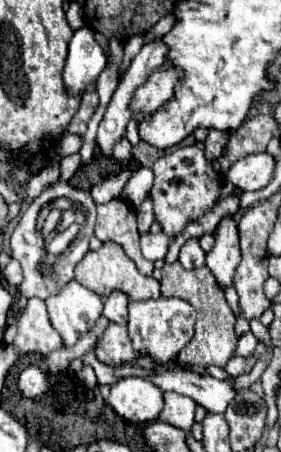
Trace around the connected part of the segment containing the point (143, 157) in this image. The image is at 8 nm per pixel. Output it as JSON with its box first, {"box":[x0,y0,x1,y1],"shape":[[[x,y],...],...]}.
{"box":[132,141,181,168],"shape":[[[139,141],[135,147],[132,148],[133,156],[138,159],[143,167],[151,168],[153,163],[161,156],[171,153],[174,149],[181,148],[178,145],[166,150],[159,150],[153,145],[149,145],[147,141]]]}

